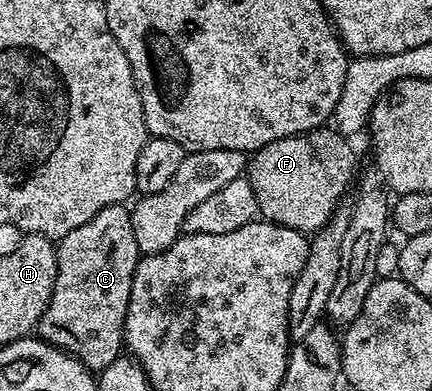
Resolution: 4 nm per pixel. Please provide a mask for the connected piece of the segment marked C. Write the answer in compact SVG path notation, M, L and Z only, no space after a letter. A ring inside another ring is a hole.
M116 203L107 205L107 209L99 209L87 225L79 225L79 229L71 229L56 244L57 276L55 289L51 293L51 301L37 323L36 334L45 342L74 355L84 367L94 373L100 373L111 365L111 361L122 358L125 347L125 318L127 305L131 301L131 285L133 274L137 268L137 260L142 258L141 251L135 245L135 233L131 230L130 208Z

